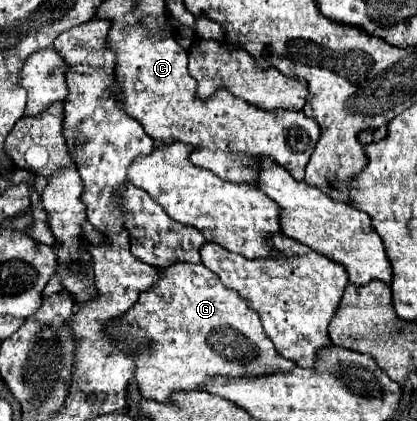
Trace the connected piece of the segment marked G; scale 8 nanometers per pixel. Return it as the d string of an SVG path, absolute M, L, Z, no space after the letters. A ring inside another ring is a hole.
M176 263L160 271L160 281L146 293L140 295L134 309L130 309L118 323L110 323L108 333L118 335L122 341L142 341L150 339L152 349L138 351L136 361L136 381L144 399L154 399L158 403L170 403L170 397L178 391L196 391L202 389L214 377L234 379L234 377L258 377L272 375L278 371L292 371L294 361L276 353L272 341L264 333L258 315L240 299L234 291L222 285L218 275L208 267L194 263Z

